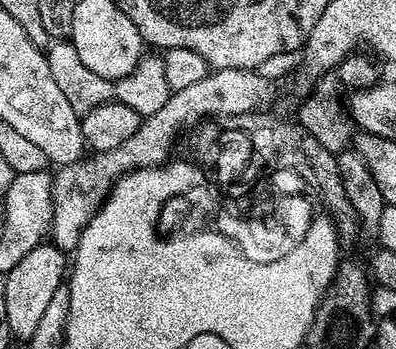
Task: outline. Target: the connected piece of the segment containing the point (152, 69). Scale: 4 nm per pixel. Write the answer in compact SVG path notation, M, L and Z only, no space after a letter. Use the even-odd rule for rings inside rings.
M53 41L46 53L50 64L50 76L54 76L54 84L58 84L58 88L62 88L66 100L70 100L72 107L81 116L90 112L90 108L103 102L125 102L142 116L158 112L158 108L162 108L162 104L166 104L170 91L166 84L163 57L145 56L141 58L134 73L126 75L125 78L103 78L98 76L98 72L90 72L90 68L86 68L86 64L82 64L82 59L79 58L76 49L72 47L71 41Z

